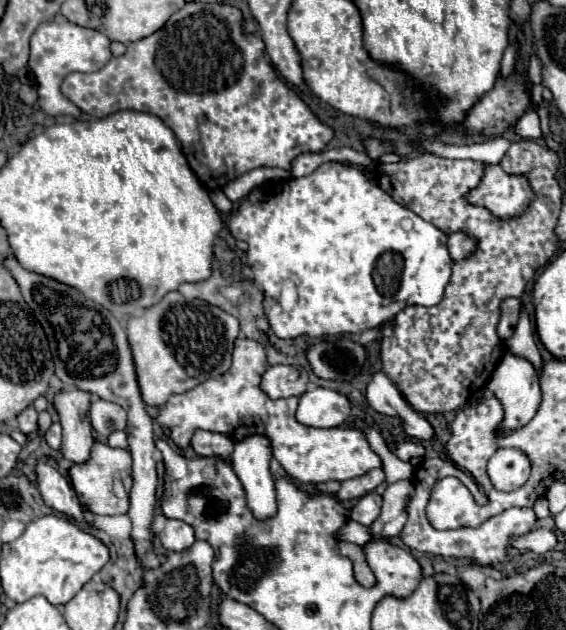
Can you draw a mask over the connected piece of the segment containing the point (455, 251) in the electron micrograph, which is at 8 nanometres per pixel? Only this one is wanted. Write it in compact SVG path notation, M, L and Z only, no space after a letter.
M454 232L448 236L448 252L454 262L464 258L464 246L476 246L478 240L474 236L466 236L466 232Z

